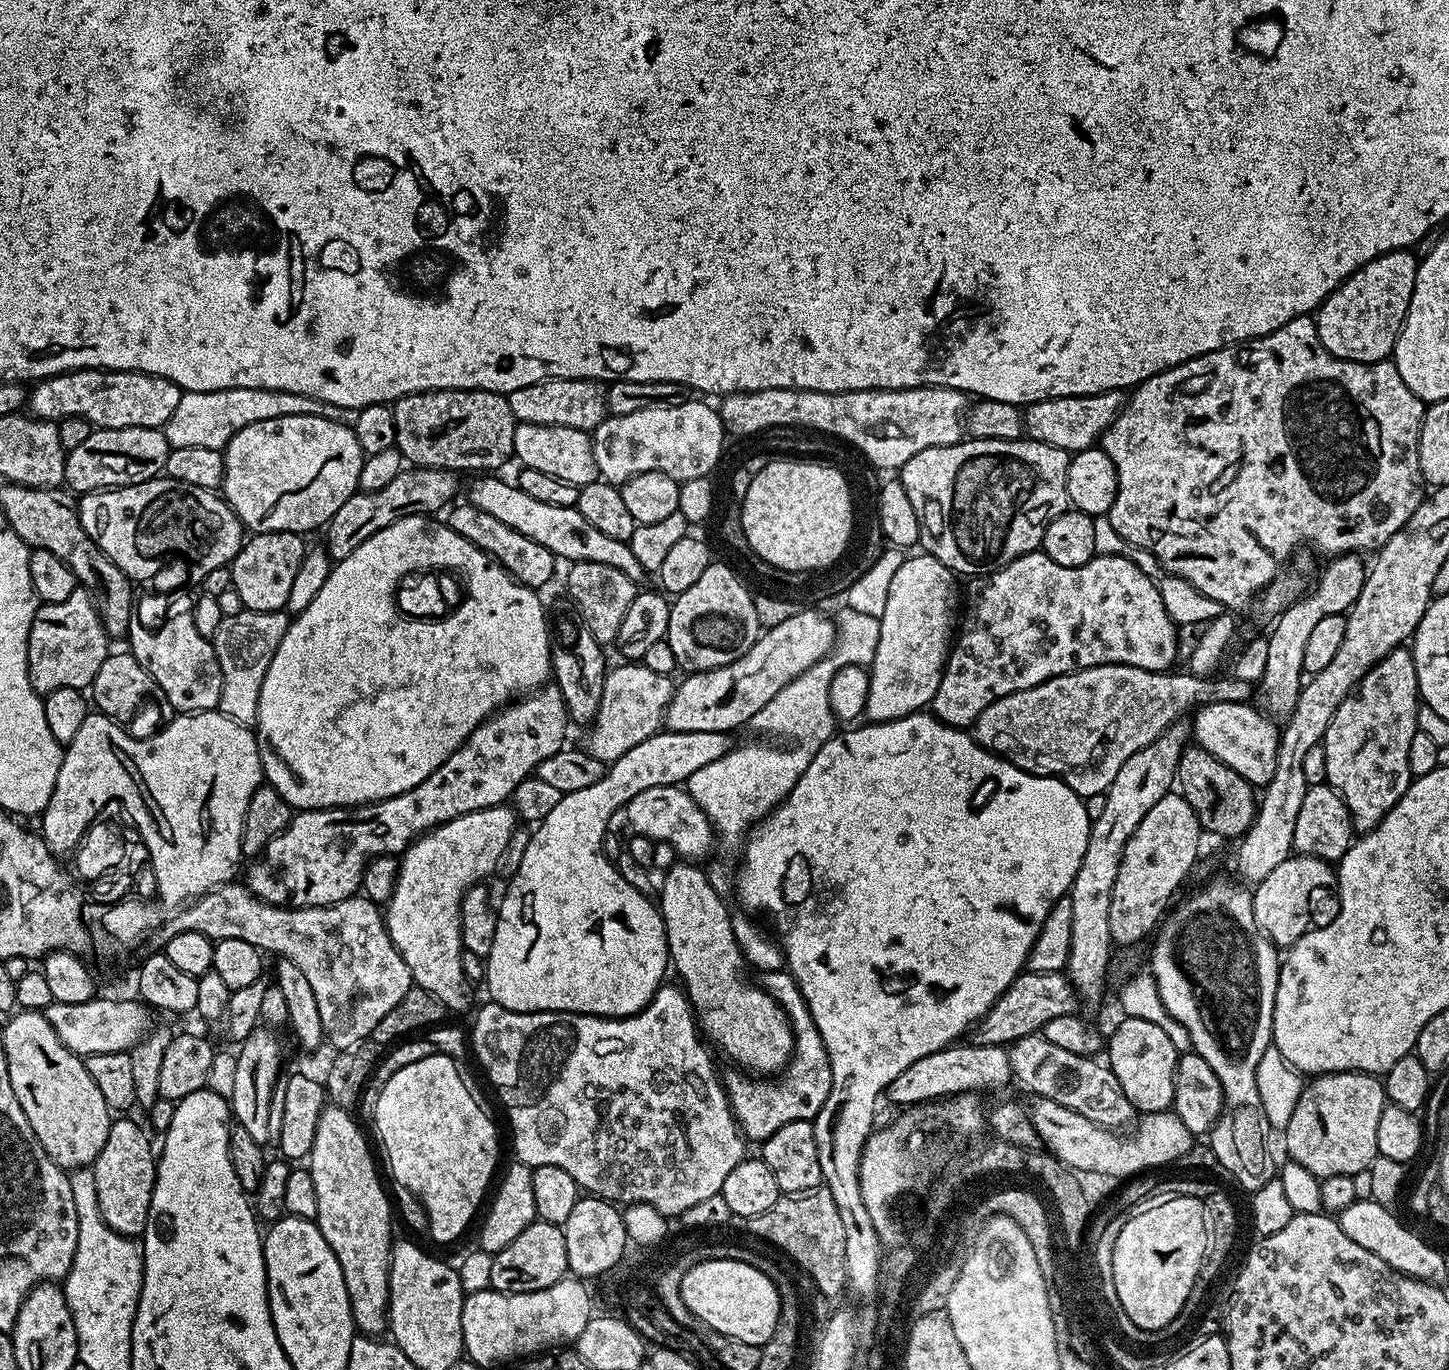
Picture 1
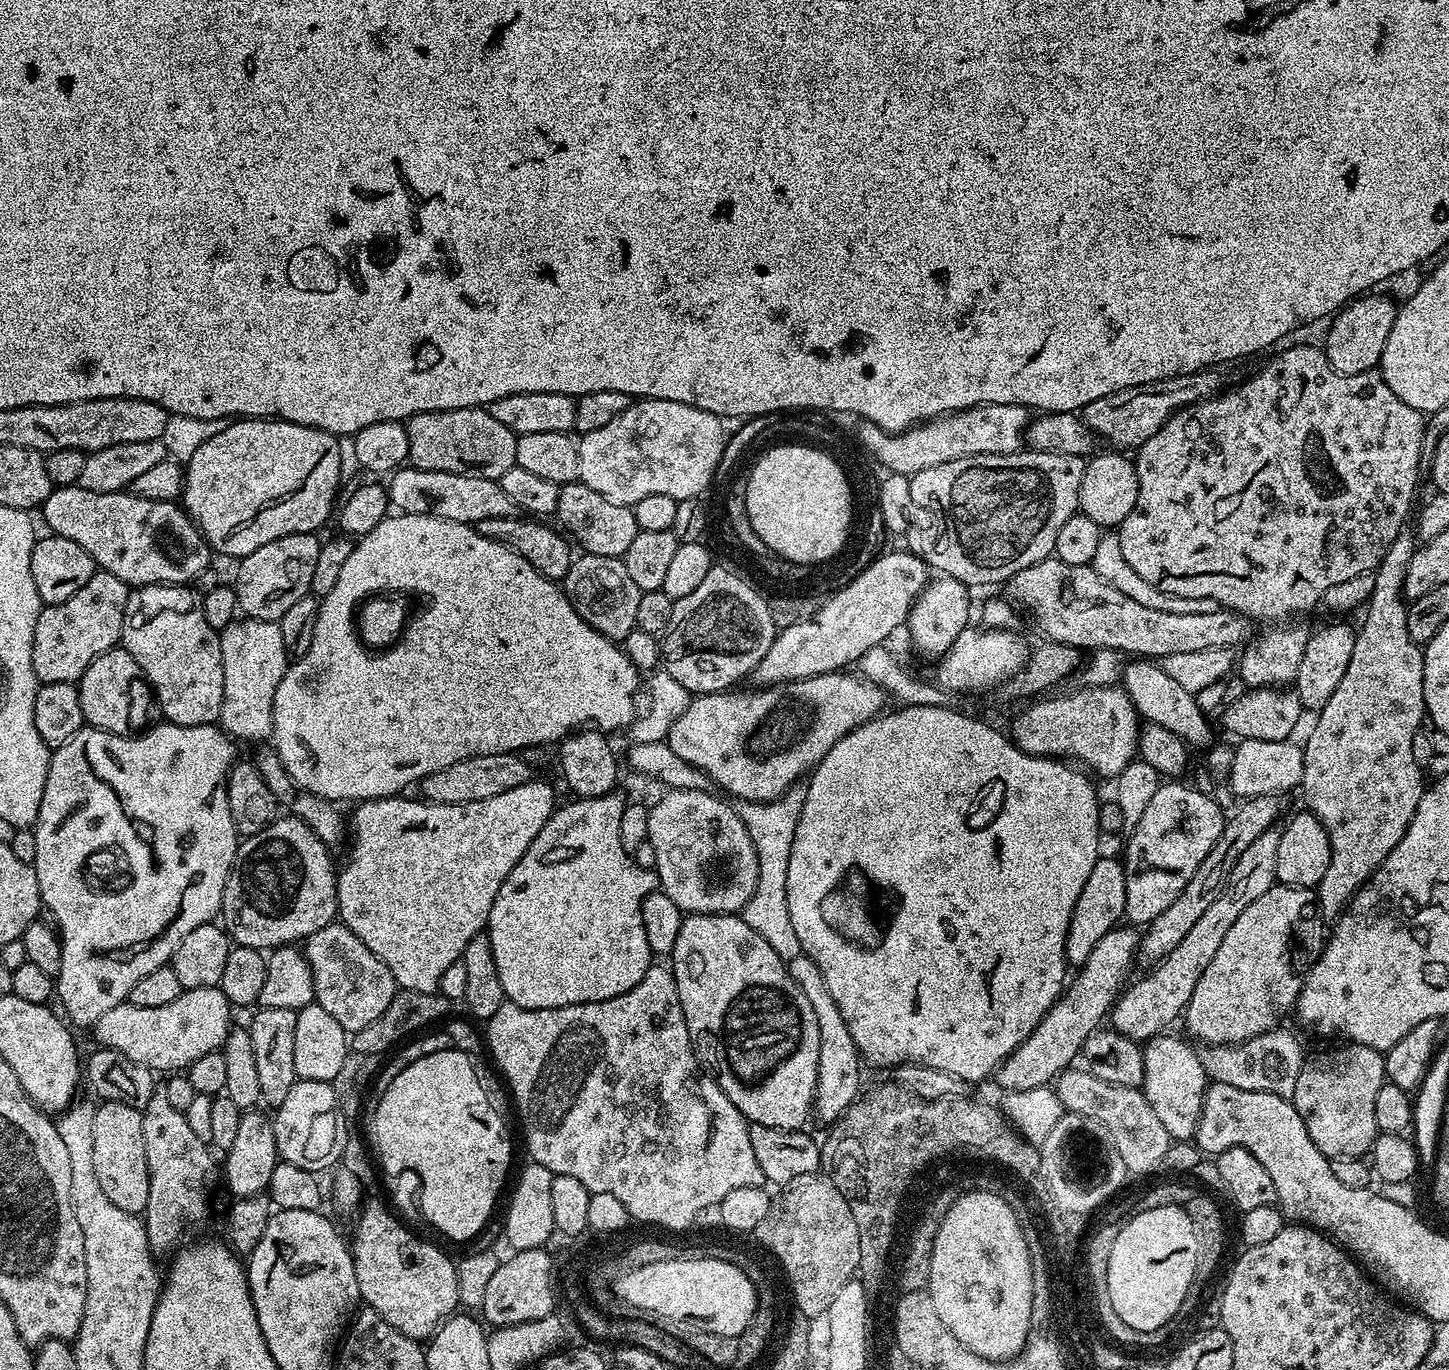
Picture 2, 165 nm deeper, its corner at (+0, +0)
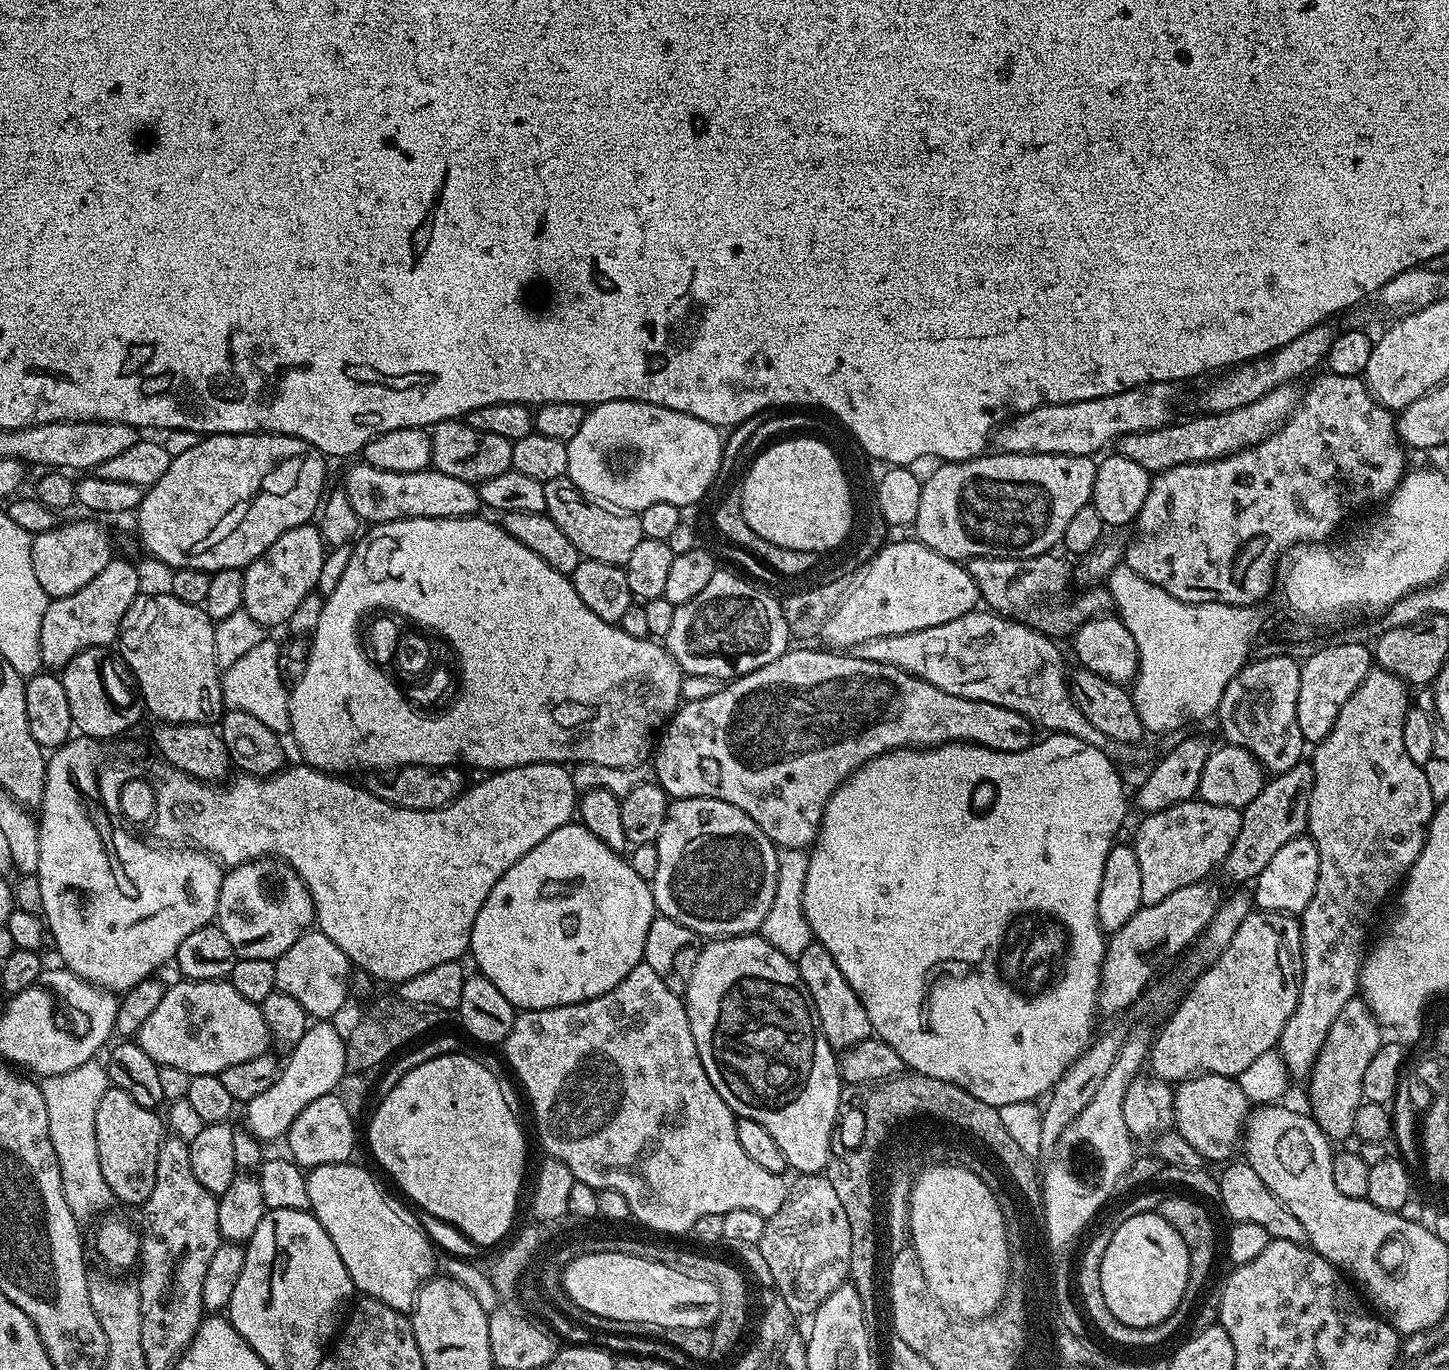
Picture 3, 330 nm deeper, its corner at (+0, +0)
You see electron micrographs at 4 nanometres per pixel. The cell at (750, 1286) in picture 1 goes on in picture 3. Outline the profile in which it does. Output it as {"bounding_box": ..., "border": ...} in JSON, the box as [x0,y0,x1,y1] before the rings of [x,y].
{"bounding_box":[563,1253,722,1330],"border":[[[586,1253],[573,1258],[571,1262],[565,1265],[563,1270],[563,1290],[568,1299],[574,1301],[578,1308],[583,1312],[598,1314],[602,1318],[610,1318],[618,1322],[638,1322],[641,1326],[648,1324],[657,1324],[660,1330],[665,1328],[711,1328],[716,1319],[722,1314],[722,1305],[718,1290],[710,1281],[702,1276],[693,1276],[685,1271],[684,1268],[671,1268],[662,1262],[648,1261],[642,1257],[634,1257],[630,1253]]]}

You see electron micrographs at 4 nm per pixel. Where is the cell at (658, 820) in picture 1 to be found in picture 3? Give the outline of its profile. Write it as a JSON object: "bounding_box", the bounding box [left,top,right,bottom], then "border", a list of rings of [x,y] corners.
{"bounding_box":[651,798,778,938],"border":[[[718,798],[673,799],[668,805],[666,822],[655,843],[658,850],[658,870],[651,880],[652,897],[661,916],[688,927],[700,938],[747,936],[759,933],[770,905],[774,890],[778,890],[778,848],[738,806]]]}

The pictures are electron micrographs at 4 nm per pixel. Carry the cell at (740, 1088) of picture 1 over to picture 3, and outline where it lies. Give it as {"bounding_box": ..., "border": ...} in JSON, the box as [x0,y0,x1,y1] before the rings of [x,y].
{"bounding_box":[795,942,873,1049],"border":[[[813,942],[806,946],[806,950],[802,950],[802,954],[795,962],[802,982],[806,982],[806,990],[810,990],[810,998],[814,1002],[818,1022],[822,1026],[822,1034],[826,1034],[826,1042],[830,1042],[832,1049],[852,1048],[873,1035],[870,1014],[866,1014],[866,1006],[862,1006],[858,994],[854,994],[850,982],[846,982],[842,970],[838,970],[838,962],[834,962],[826,946]]]}

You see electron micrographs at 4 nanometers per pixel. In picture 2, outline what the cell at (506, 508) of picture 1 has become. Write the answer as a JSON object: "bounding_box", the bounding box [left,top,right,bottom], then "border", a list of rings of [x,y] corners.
{"bounding_box":[386,466,514,526],"border":[[[401,466],[391,473],[389,480],[392,481],[387,481],[386,484],[388,503],[401,513],[426,514],[475,526],[486,518],[502,518],[511,516],[514,512],[510,498],[506,498],[499,482],[481,476],[446,474]]]}

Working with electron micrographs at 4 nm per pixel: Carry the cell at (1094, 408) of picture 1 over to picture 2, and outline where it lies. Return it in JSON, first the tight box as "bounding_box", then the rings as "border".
{"bounding_box":[1082,367,1225,450],"border":[[[1219,367],[1204,368],[1201,372],[1118,390],[1114,394],[1106,394],[1106,398],[1094,398],[1094,402],[1082,409],[1083,422],[1101,441],[1109,440],[1113,449],[1135,450],[1156,434],[1175,412],[1217,395],[1225,387],[1224,376],[1220,372],[1223,371]]]}

